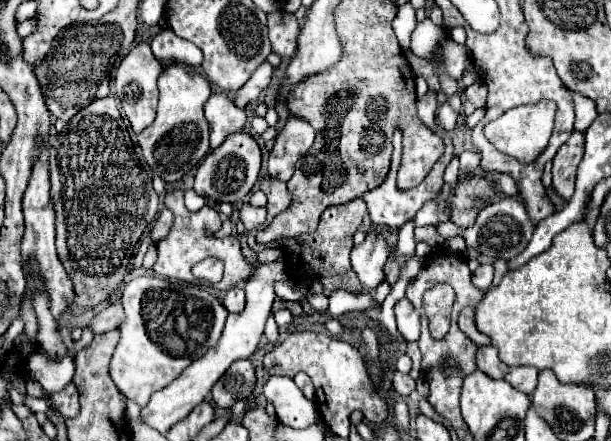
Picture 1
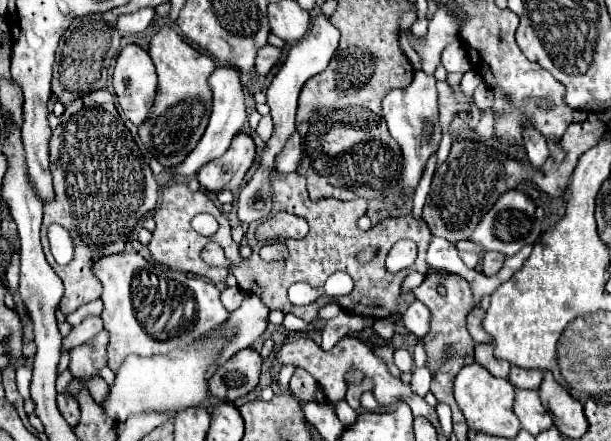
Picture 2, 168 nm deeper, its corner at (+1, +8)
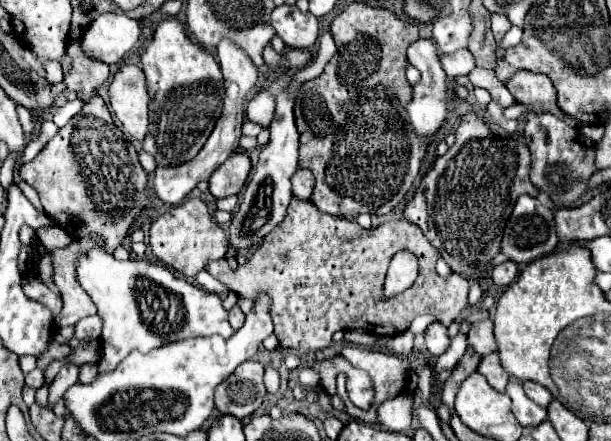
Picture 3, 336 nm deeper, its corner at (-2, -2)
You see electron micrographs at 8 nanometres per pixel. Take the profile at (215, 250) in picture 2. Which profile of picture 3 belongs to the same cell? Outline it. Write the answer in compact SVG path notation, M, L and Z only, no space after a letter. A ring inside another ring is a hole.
M292 198L282 224L264 238L244 266L232 270L222 258L208 262L206 272L238 296L256 300L260 292L266 292L272 298L270 314L280 346L308 354L326 348L336 330L364 328L378 336L396 336L408 330L418 314L434 314L450 326L466 308L468 280L438 276L434 270L436 260L438 252L434 246L408 220L390 220L372 230L364 230L356 220L324 214L312 202ZM400 250L408 250L418 258L418 278L410 290L392 300L382 300L388 264Z

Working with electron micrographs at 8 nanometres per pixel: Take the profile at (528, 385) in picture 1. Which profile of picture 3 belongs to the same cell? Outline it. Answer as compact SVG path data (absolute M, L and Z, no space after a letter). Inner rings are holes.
M530 380L528 382L522 382L522 386L524 386L524 392L528 394L530 400L534 400L542 408L548 408L548 404L552 402L552 394L544 386L540 386L536 382L530 382Z

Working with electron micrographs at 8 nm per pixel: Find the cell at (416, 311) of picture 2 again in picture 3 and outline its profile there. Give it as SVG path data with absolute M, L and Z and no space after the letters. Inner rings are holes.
M436 322L436 324L428 326L428 330L426 330L426 346L428 346L432 356L440 356L450 348L450 336L448 336L444 324Z

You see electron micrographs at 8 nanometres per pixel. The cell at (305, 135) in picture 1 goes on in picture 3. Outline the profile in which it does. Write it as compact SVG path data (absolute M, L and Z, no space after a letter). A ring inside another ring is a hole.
M298 170L292 176L292 192L294 192L296 198L310 200L312 188L314 188L314 178L312 178L312 172L310 170Z

